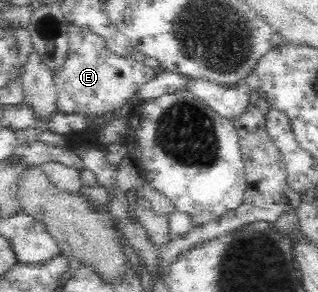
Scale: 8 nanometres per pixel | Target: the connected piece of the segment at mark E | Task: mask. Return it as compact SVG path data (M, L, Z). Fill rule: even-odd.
M68 26L68 51L65 67L55 73L54 81L61 113L86 114L102 117L121 108L141 84L156 78L153 68L141 58L128 59L115 56L107 49L105 41L85 28Z

